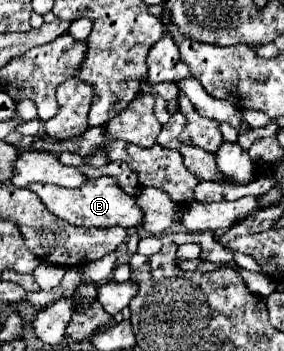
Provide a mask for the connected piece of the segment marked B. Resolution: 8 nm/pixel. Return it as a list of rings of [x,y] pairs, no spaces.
[[[99,177],[99,179],[89,179],[85,185],[75,187],[75,189],[65,189],[59,185],[47,185],[47,183],[31,183],[27,187],[29,191],[37,193],[39,199],[45,203],[45,207],[57,215],[59,219],[79,225],[79,227],[137,227],[143,223],[143,213],[137,207],[135,199],[119,187],[115,187],[115,179],[111,177]]]

